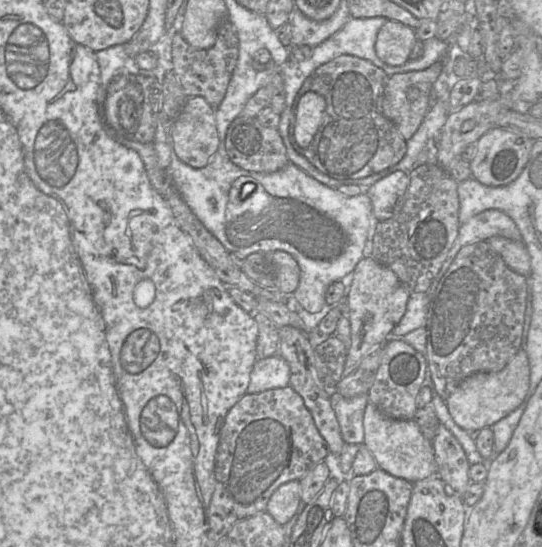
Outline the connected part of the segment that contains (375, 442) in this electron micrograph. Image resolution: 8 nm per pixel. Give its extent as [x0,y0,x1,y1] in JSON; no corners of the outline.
[363,402,437,483]

